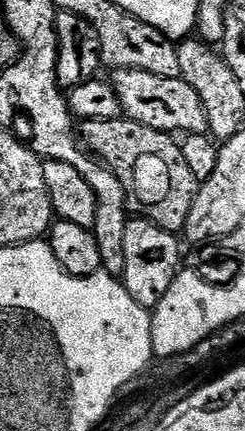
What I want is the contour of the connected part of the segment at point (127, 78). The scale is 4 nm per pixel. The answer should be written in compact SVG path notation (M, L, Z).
M137 69L115 71L113 77L115 77L113 86L122 107L122 114L126 118L132 119L134 123L168 133L183 130L188 135L208 134L202 97L197 89L187 84L185 80L180 77L166 79Z

